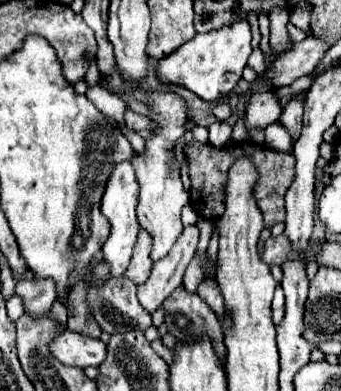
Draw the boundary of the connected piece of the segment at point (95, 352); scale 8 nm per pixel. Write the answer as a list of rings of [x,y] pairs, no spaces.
[[[66,329],[48,343],[50,355],[70,367],[98,367],[106,359],[106,345],[100,339],[92,339],[82,333]]]

